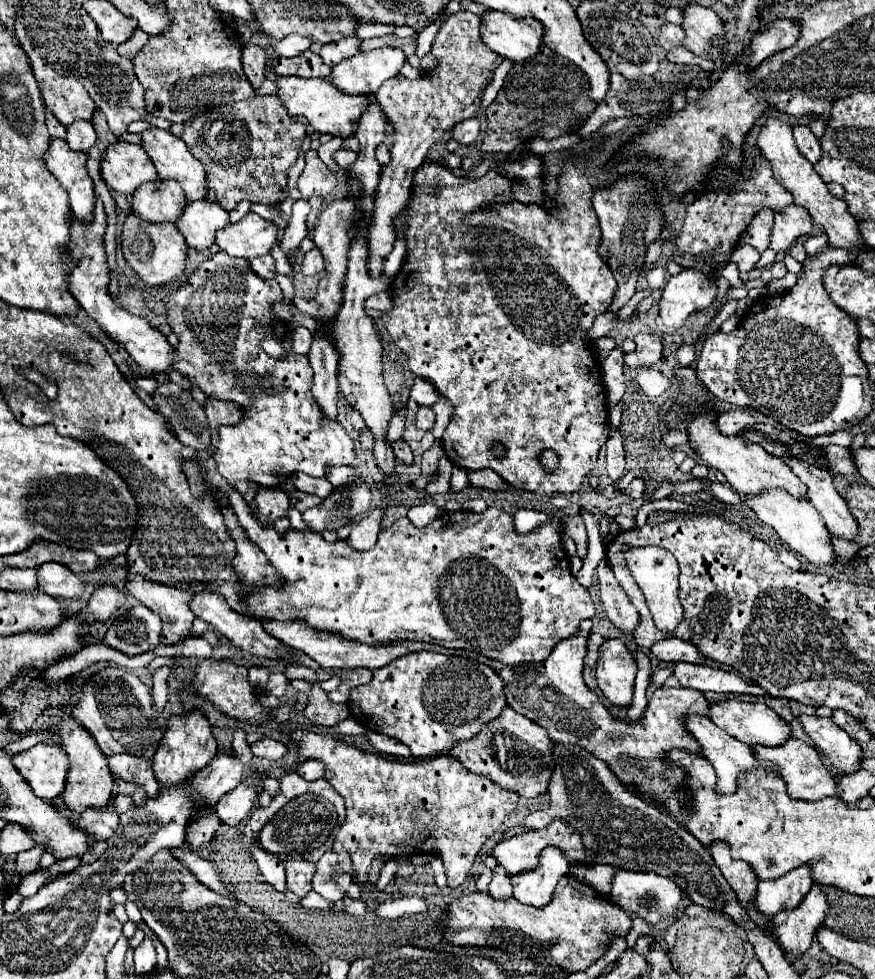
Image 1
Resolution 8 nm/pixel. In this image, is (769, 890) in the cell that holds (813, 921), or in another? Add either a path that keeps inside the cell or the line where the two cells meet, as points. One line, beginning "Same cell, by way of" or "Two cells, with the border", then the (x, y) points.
Two cells, with the border (772, 916), (784, 910), (797, 907), (807, 896), (814, 882)

